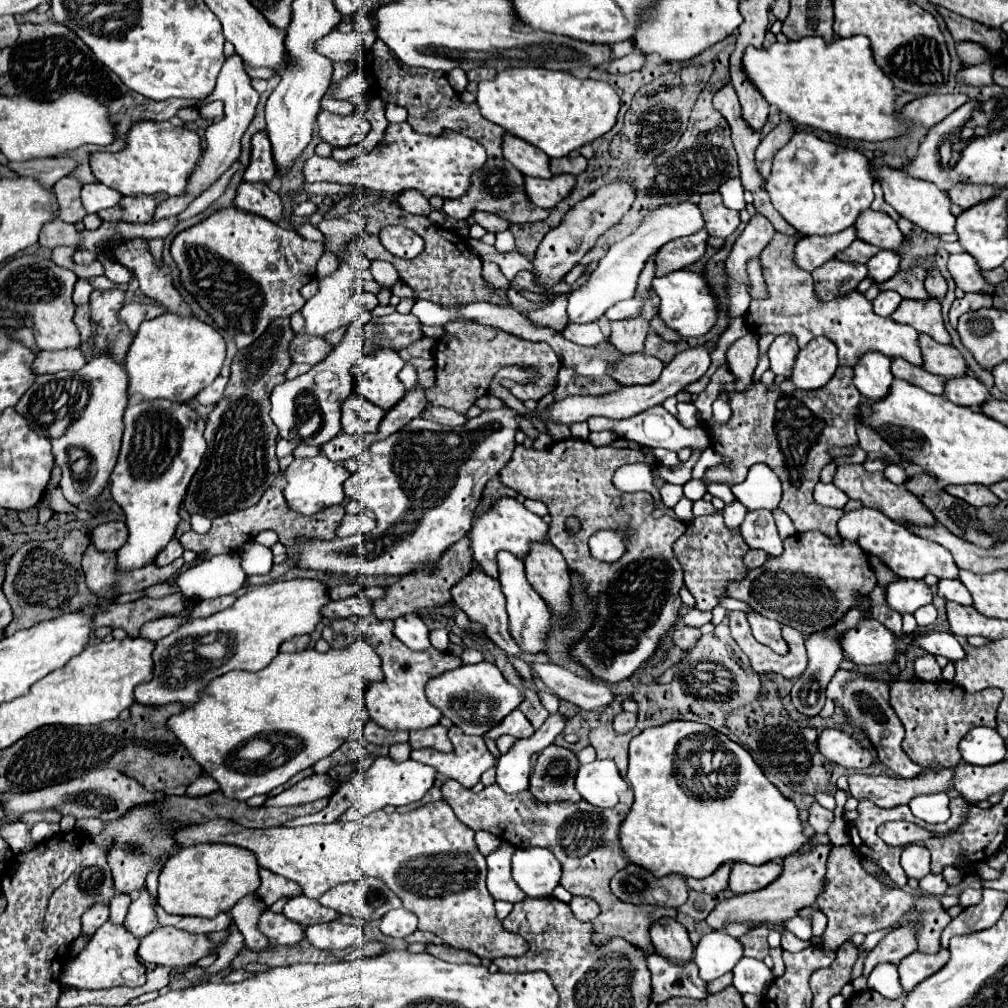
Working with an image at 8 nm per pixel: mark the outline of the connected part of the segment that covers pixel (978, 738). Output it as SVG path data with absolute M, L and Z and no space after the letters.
M973 728L959 744L961 756L973 766L989 766L1005 760L1005 744L993 728Z

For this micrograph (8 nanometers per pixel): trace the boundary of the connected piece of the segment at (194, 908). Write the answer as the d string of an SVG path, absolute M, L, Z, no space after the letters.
M197 844L183 848L175 856L171 856L159 876L159 904L167 914L179 914L179 916L201 916L201 918L213 918L219 912L227 912L237 904L243 896L249 892L255 892L259 888L259 868L257 860L253 860L251 852L245 852L245 848L237 848L231 844Z

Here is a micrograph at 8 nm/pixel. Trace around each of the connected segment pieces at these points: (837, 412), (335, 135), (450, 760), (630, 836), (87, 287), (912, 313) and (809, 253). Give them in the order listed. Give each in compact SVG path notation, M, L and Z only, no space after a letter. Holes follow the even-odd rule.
M727 364L719 366L707 388L693 402L701 412L701 424L709 430L711 446L721 456L731 456L729 466L717 466L705 472L707 484L709 480L717 480L723 484L737 484L747 478L747 468L751 464L767 464L783 484L783 500L779 508L789 514L797 532L819 530L839 540L837 520L843 516L841 510L821 506L813 500L813 488L819 482L821 468L831 460L829 448L833 446L857 446L857 406L861 402L861 394L853 384L853 370L839 366L835 376L817 390L801 390L793 386L793 382L785 380L783 384L763 386L761 382L747 386L745 390L735 388L735 374ZM721 392L729 394L731 418L725 424L713 422L711 404L717 400Z
M323 110L317 116L317 126L319 126L321 140L329 142L335 148L347 148L353 144L361 144L371 130L371 124L363 114L337 116L327 110Z
M457 726L449 730L449 738L455 748L451 754L423 748L421 752L411 752L411 758L433 766L439 774L457 780L463 788L473 788L479 782L481 774L495 764L495 758L487 750L483 738L467 736Z
M677 720L647 728L631 740L627 778L635 792L635 802L619 830L625 860L649 870L655 878L669 874L707 878L725 862L739 860L759 866L805 852L811 838L805 834L797 806L777 792L751 754L739 744L731 742L731 750L737 750L735 760L739 762L737 786L725 798L695 798L677 784L677 776L671 768L673 746L695 734L719 736L709 726Z
M79 278L79 280L75 282L73 302L75 302L75 304L85 304L85 302L89 300L89 296L91 296L93 290L95 290L95 288L93 288L93 284L89 284L87 278Z
M903 300L901 308L891 316L899 324L909 324L917 332L931 336L939 344L951 344L951 336L943 326L941 304L937 300Z
M847 228L837 236L803 236L795 246L795 264L807 272L829 262L841 248L847 248L855 240L855 228Z

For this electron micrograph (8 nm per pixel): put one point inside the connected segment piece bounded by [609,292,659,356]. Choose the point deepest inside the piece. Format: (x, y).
(627, 337)

